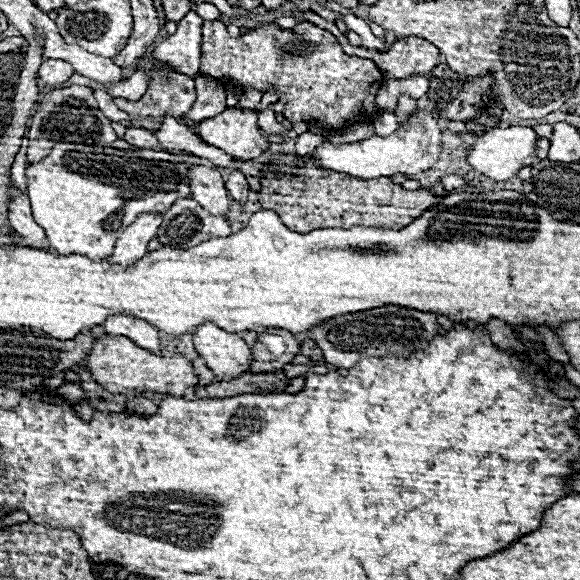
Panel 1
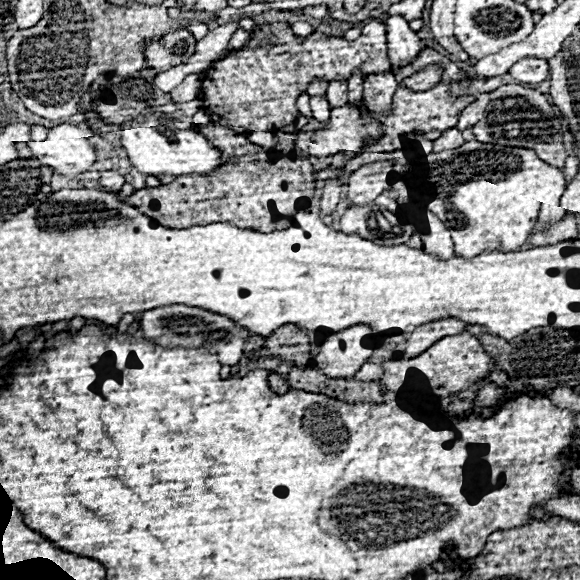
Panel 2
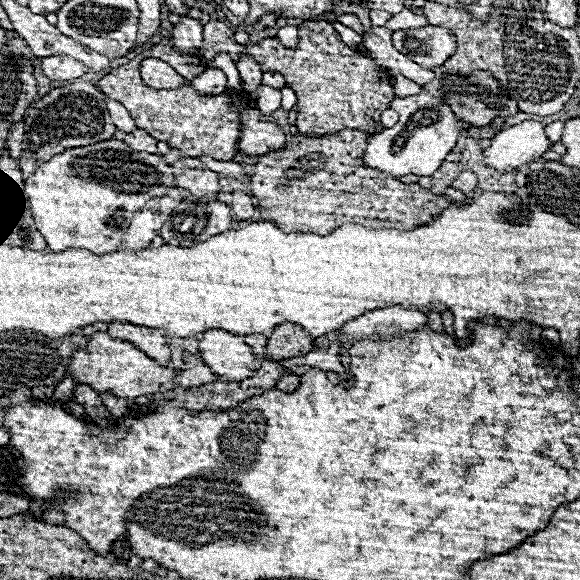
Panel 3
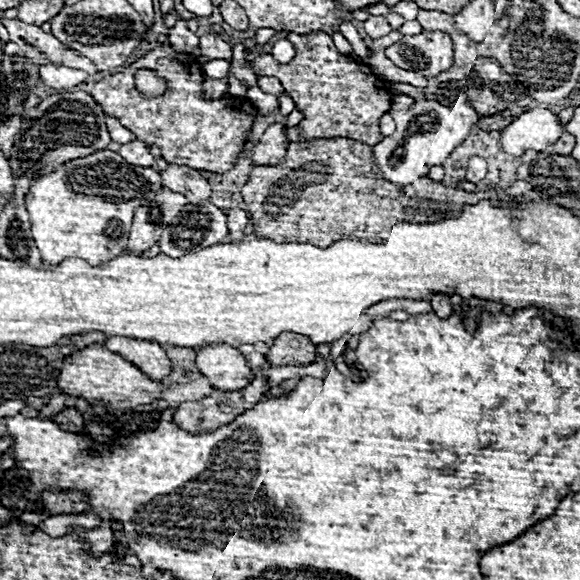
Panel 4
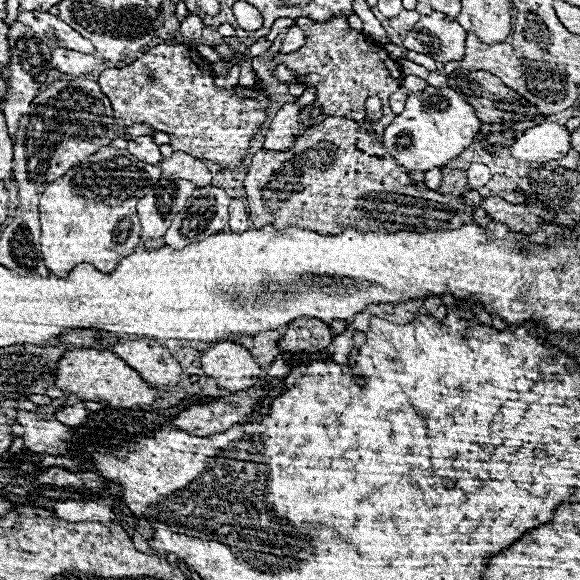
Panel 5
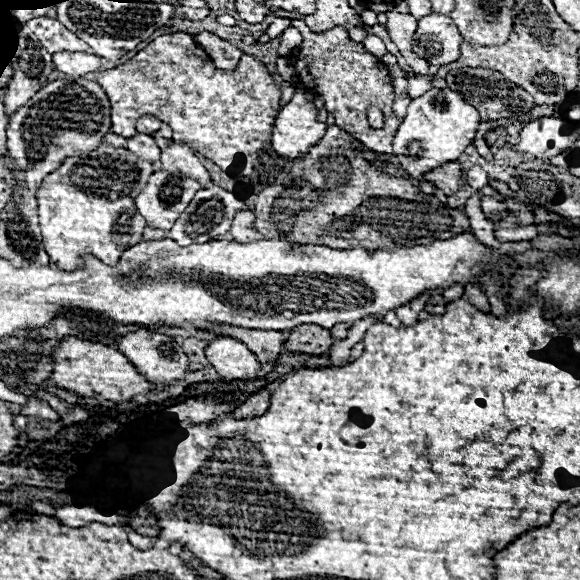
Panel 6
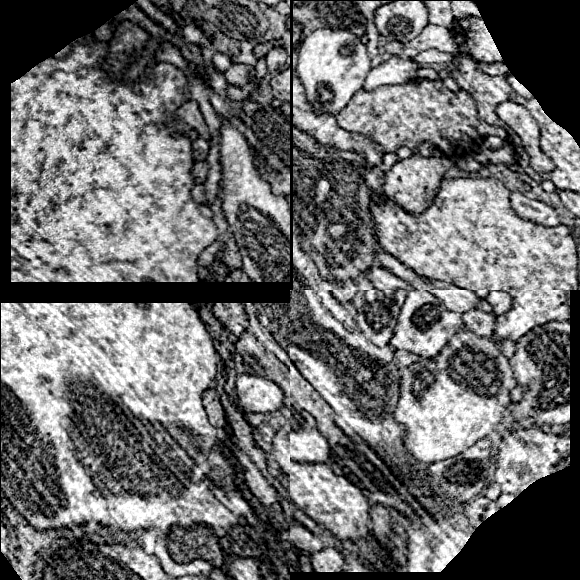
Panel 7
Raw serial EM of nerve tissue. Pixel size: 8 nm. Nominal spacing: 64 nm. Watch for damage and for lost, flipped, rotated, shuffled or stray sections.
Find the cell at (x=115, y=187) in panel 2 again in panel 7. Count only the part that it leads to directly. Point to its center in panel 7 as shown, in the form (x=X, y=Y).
(x=275, y=58)

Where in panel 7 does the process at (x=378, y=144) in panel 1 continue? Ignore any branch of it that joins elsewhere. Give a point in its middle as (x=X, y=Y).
(x=332, y=66)

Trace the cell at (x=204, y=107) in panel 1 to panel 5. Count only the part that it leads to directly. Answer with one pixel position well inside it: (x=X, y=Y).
(x=228, y=79)

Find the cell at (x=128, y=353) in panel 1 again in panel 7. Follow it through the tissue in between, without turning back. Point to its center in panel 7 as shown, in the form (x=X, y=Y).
(x=334, y=503)

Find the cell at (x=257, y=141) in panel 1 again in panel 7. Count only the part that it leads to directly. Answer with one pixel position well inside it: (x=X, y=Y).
(x=410, y=184)

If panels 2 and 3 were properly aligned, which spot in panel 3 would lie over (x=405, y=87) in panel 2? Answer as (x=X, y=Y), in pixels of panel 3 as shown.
(x=183, y=86)

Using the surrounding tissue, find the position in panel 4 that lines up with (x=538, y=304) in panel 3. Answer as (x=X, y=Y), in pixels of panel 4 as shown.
(x=544, y=294)

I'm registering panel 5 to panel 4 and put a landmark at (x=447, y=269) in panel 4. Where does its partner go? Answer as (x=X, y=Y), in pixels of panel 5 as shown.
(x=439, y=276)

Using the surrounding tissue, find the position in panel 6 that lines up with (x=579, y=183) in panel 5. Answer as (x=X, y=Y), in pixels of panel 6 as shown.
(x=569, y=183)

